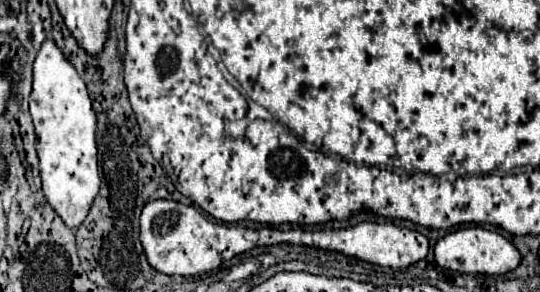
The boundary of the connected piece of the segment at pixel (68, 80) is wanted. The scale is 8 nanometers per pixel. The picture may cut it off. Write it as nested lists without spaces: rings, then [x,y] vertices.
[[[52,39],[42,43],[42,49],[34,61],[30,115],[38,135],[36,149],[40,157],[40,177],[46,201],[56,215],[60,215],[66,227],[78,229],[100,189],[96,113],[82,77]]]

